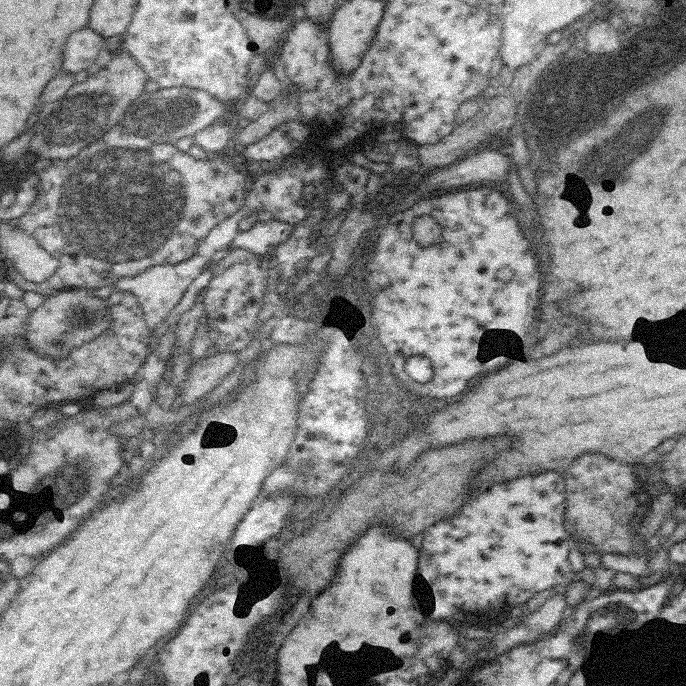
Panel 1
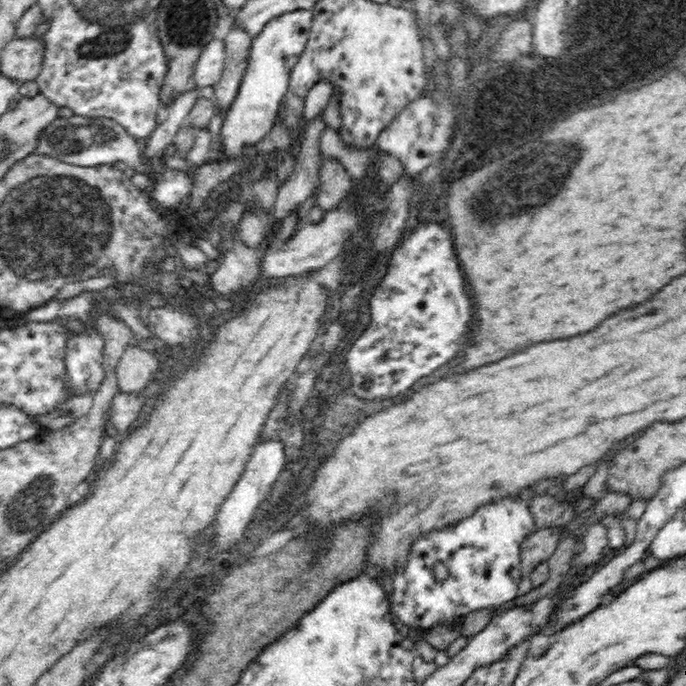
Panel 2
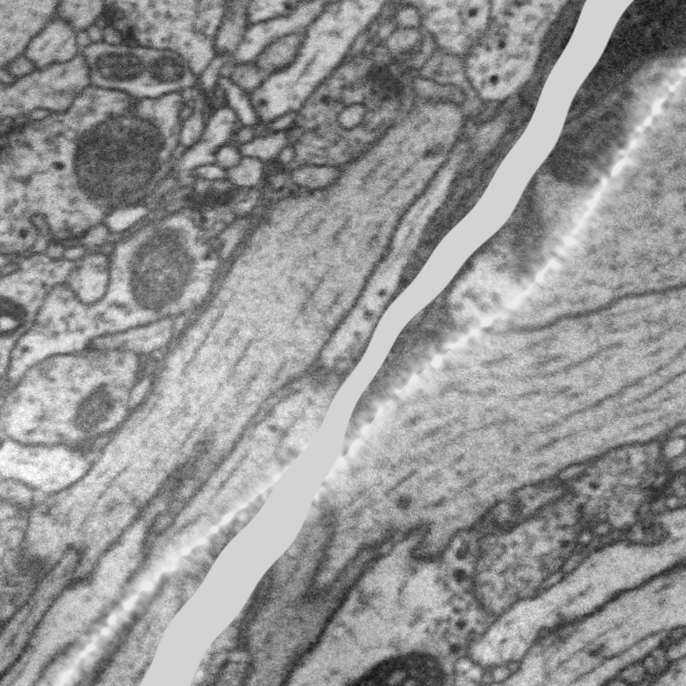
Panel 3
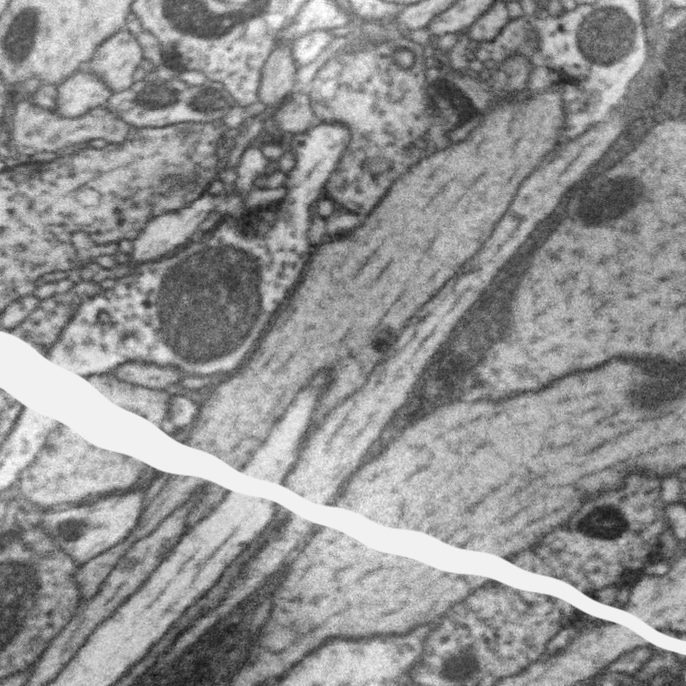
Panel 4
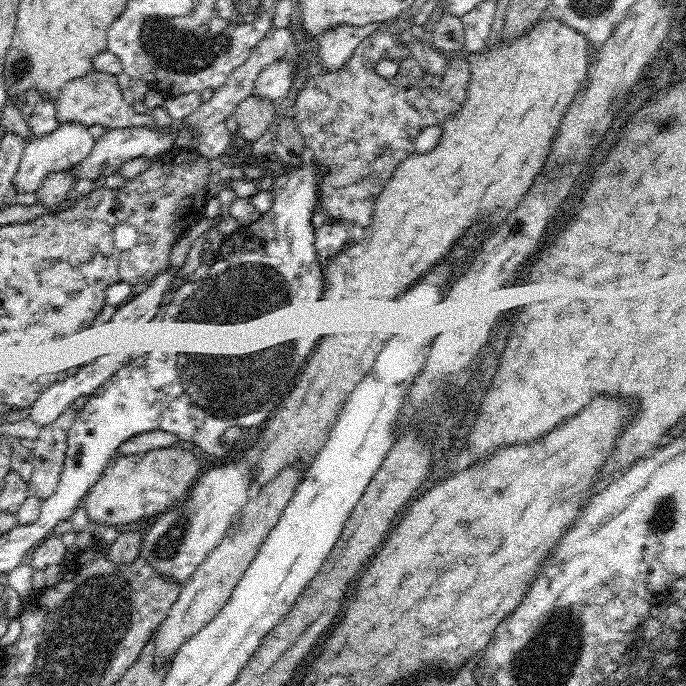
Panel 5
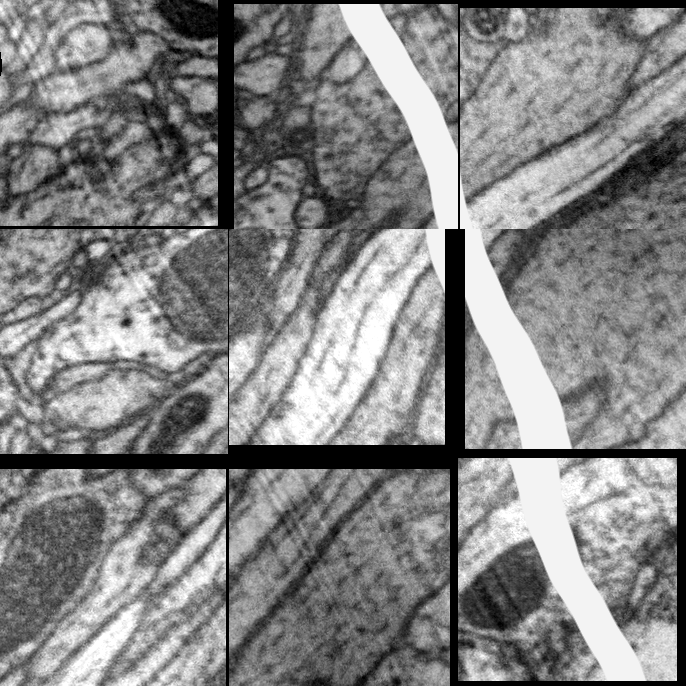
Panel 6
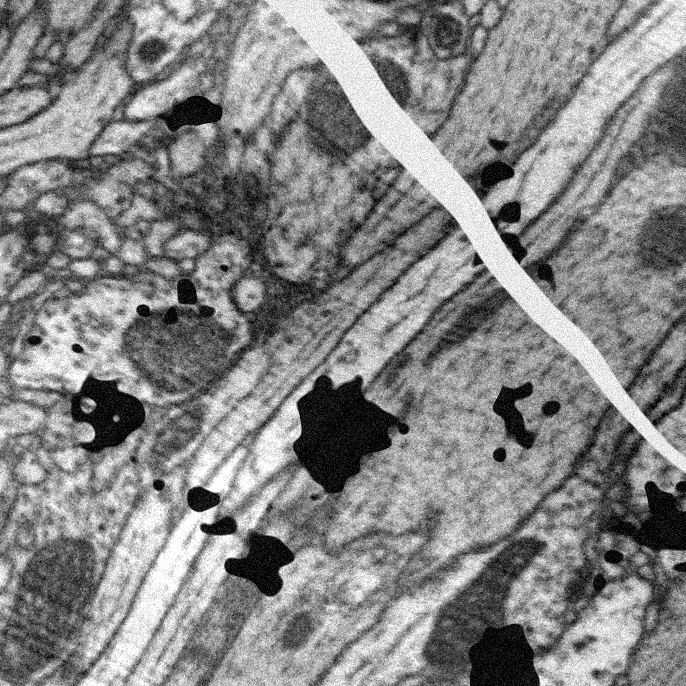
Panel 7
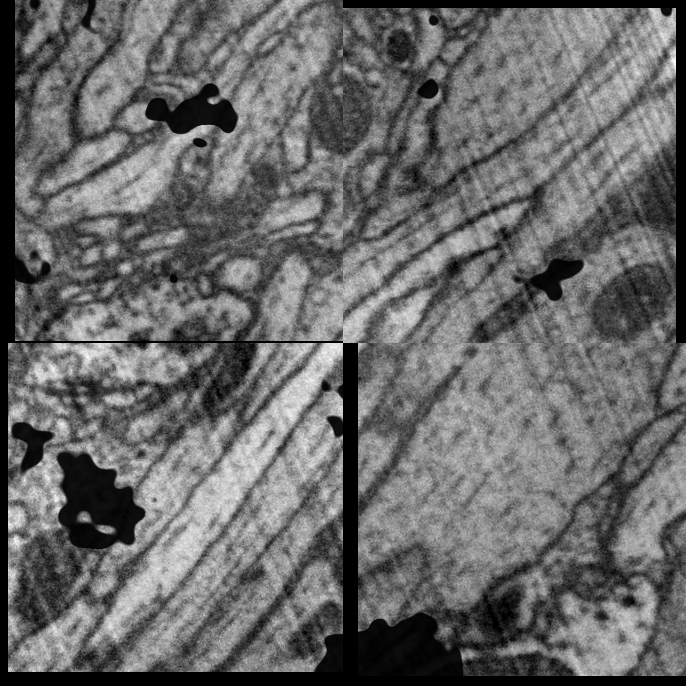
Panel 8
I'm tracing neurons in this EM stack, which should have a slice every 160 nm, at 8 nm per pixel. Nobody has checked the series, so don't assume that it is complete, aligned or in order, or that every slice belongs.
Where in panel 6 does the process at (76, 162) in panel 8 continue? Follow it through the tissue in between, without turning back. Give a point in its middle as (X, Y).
(204, 96)

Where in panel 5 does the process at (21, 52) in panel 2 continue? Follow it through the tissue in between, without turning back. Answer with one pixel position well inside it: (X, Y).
(95, 100)

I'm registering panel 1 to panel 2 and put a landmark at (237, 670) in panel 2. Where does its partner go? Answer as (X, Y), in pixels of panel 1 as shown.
(275, 653)

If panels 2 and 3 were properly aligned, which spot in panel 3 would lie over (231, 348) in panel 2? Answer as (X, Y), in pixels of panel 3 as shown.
(282, 256)

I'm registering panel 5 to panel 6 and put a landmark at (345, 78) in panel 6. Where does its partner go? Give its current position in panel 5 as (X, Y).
(331, 92)

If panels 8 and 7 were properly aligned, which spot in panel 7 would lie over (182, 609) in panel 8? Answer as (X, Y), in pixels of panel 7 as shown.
(175, 632)

